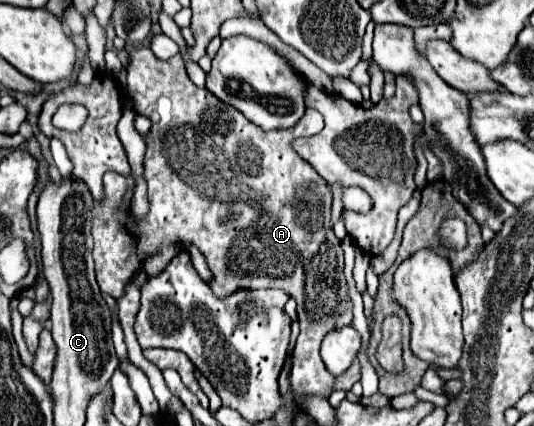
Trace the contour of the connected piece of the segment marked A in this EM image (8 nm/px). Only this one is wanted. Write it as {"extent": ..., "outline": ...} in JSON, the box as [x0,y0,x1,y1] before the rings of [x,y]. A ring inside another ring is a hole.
{"extent":[93,45,353,395],"outline":[[[131,45],[127,49],[127,83],[125,89],[135,103],[135,111],[151,119],[151,133],[145,153],[145,179],[149,189],[149,215],[145,221],[135,221],[129,213],[119,213],[119,205],[125,189],[133,187],[133,177],[123,177],[116,172],[107,172],[105,201],[93,207],[93,259],[95,275],[101,293],[121,297],[133,273],[143,259],[156,253],[165,245],[195,243],[207,259],[211,269],[211,291],[223,299],[237,289],[261,289],[281,287],[297,299],[297,313],[301,333],[293,349],[291,387],[297,395],[331,395],[333,375],[327,371],[319,355],[319,345],[327,331],[349,325],[353,319],[353,303],[347,295],[343,275],[343,249],[329,225],[331,191],[327,181],[305,163],[293,149],[295,137],[285,131],[263,131],[247,121],[231,105],[225,105],[207,89],[199,89],[185,73],[181,55],[169,61],[159,61],[145,45]]]}

